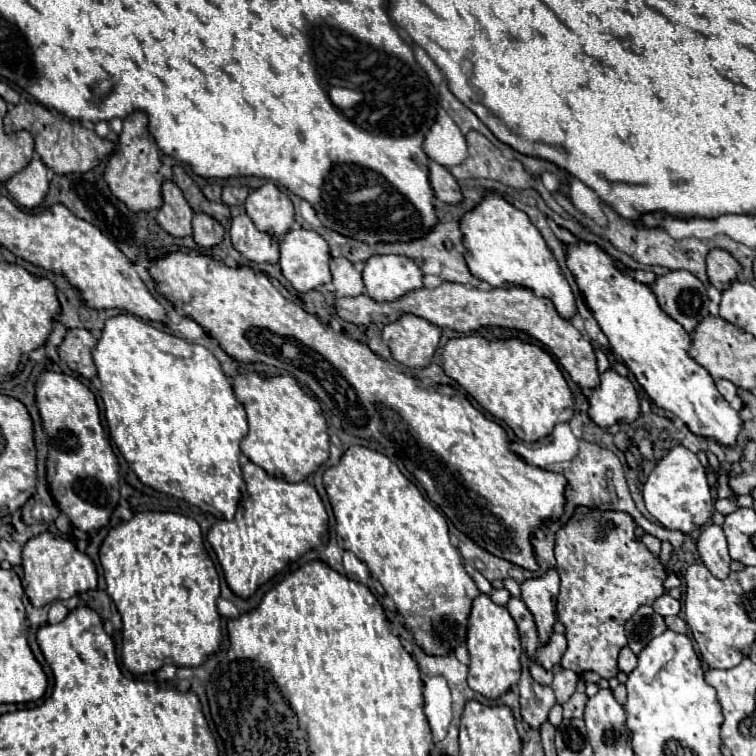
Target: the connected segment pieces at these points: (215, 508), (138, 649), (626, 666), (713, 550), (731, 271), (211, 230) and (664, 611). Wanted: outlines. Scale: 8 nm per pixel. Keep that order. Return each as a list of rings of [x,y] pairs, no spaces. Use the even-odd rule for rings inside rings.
[[[118,314],[106,320],[92,358],[102,382],[99,395],[106,406],[110,436],[142,484],[232,520],[246,490],[240,468],[240,442],[248,432],[248,424],[244,406],[236,400],[218,358],[208,348],[188,344],[184,338],[162,332],[132,314]]]
[[[138,512],[132,520],[128,522],[120,522],[118,526],[114,526],[108,536],[104,538],[102,546],[100,546],[100,562],[104,568],[104,578],[106,578],[106,592],[112,596],[120,616],[122,616],[122,664],[132,672],[132,674],[146,674],[146,672],[156,672],[160,670],[164,664],[176,664],[176,666],[200,666],[210,654],[214,654],[220,646],[222,640],[222,632],[220,632],[220,614],[216,608],[216,600],[220,596],[220,578],[216,572],[216,566],[212,562],[212,558],[208,556],[206,548],[204,548],[204,540],[202,540],[202,532],[200,526],[194,518],[176,514],[176,512]]]
[[[624,646],[622,650],[620,650],[620,658],[618,658],[618,668],[622,670],[622,672],[626,672],[626,674],[630,674],[632,670],[634,670],[634,666],[636,666],[636,654],[628,648],[628,646]]]
[[[708,524],[698,538],[698,554],[706,568],[716,578],[726,578],[730,574],[730,556],[726,536],[720,526]]]
[[[710,250],[706,266],[710,284],[716,286],[718,290],[728,288],[728,284],[736,278],[738,272],[738,260],[732,254],[726,254],[726,250]]]
[[[194,212],[194,220],[192,220],[192,228],[194,228],[194,240],[198,246],[210,248],[222,242],[224,238],[224,228],[218,220],[210,218],[208,214],[202,212]]]
[[[662,594],[660,598],[654,600],[652,608],[662,614],[662,616],[668,616],[668,614],[678,614],[680,612],[680,602],[676,598],[672,598],[670,594]]]

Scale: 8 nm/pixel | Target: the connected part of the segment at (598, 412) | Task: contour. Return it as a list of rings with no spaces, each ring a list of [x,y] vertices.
[[[616,370],[600,374],[600,386],[592,390],[588,416],[598,426],[612,426],[618,422],[630,424],[640,416],[640,398],[634,384]]]

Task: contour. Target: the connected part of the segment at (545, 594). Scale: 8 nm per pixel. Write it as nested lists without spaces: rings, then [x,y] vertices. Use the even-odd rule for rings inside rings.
[[[548,568],[546,574],[526,580],[522,584],[522,600],[532,612],[540,642],[546,642],[552,634],[552,626],[556,622],[556,596],[558,596],[558,572],[556,568]]]

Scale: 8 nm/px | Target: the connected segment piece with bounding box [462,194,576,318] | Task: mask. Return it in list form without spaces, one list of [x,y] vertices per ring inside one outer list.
[[[484,194],[482,200],[462,216],[462,236],[466,246],[466,264],[476,278],[486,280],[494,288],[506,284],[530,288],[536,296],[550,298],[560,316],[572,318],[576,314],[574,294],[538,228],[524,212],[514,208],[502,196]]]

